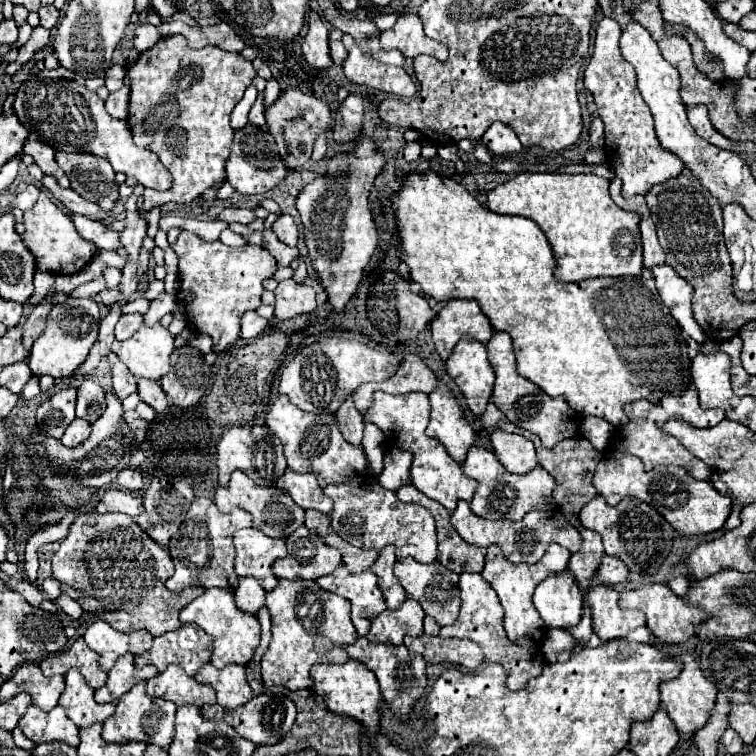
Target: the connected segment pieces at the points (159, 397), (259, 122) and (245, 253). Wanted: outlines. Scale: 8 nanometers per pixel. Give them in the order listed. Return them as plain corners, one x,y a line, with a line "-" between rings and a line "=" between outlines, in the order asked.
138,379
138,395
144,403
148,403
158,415
162,415
168,409
168,397
162,391
162,387
156,381
=
262,95
256,99
254,107
250,109
250,123
256,125
256,127
260,127
260,129
266,125
266,121
264,121
264,99
262,99
=
188,231
180,233
174,243
174,251
180,259
178,303
186,309
188,325
198,333
208,335
214,343
212,349
220,353
234,345
240,337
240,317
248,309
258,309
262,305
262,281
276,273
276,259
258,245
228,247
220,241
206,243

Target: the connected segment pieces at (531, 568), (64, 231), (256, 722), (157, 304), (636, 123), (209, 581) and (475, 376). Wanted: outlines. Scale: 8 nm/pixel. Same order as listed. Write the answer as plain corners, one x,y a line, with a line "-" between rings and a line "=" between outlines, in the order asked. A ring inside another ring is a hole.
490,545
488,547
486,565
484,565
482,577
496,591
498,601
502,603
502,607
506,611
504,629
506,629
506,635
510,637
512,643
516,643
520,647
534,647
534,645
540,645
544,641
544,635
548,633
548,629
544,629
544,621
540,621
540,615
538,615
538,611
536,611
532,601
534,589
548,575
564,573
568,569
568,559
570,559
568,549
564,549
560,545
550,545
546,555
538,563
534,563
534,565
526,565
526,563
514,565
502,555
502,549
498,545
=
42,191
36,205
32,209
28,209
24,213
24,235
22,241
24,245
28,245
30,253
36,257
36,269
38,271
48,271
52,275
70,275
70,273
78,273
80,269
86,267
86,263
94,257
94,253
98,251
92,243
84,241
72,221
68,217
62,217
64,213
50,201
50,197
-
78,259
82,259
84,263
78,263
=
258,695
234,711
224,709
220,705
204,705
202,715
204,719
220,719
228,723
230,727
236,729
240,737
252,741
254,745
274,745
276,741
282,741
290,733
296,719
296,707
286,695
=
162,293
158,299
154,299
148,307
148,313
144,317
144,323
148,327
160,323
160,319
166,315
166,313
172,313
176,309
176,297
174,295
168,295
168,293
=
604,17
596,27
594,55
584,71
584,85
592,93
598,115
606,127
606,159
616,171
616,177
622,179
622,197
628,199
634,195
646,195
654,185
678,177
684,169
684,163
674,153
660,147
660,141
654,133
652,113
636,89
634,67
622,57
618,39
620,25
614,19
=
194,499
190,505
190,511
186,513
184,523
180,525
176,537
172,537
172,543
168,545
170,557
176,565
174,575
166,581
166,587
170,591
180,593
186,587
220,587
220,589
228,589
232,587
232,591
238,585
238,577
234,573
234,545
232,545
232,537
238,529
244,527
252,527
252,515
246,513
244,509
234,509
232,513
220,513
216,503
212,499
=
460,341
446,361
446,371
462,391
472,415
482,417
494,387
494,369
488,363
486,347
478,341

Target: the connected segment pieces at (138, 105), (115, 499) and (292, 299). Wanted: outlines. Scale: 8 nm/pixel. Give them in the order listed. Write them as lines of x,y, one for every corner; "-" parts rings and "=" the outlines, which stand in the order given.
182,35
160,39
138,57
134,67
130,67
130,113
126,121
134,135
134,143
154,151
174,179
170,191
144,190
143,209
146,212
170,201
190,203
210,189
212,183
224,179
228,145
234,137
230,113
244,97
254,77
256,69
250,59
212,45
196,51
188,47
=
110,489
102,495
102,503
106,503
108,511
118,511
128,517
136,517
144,511
142,507
142,497
140,493
130,493
130,491
120,491
120,489
=
294,279
280,281
276,287
276,311
278,319
292,319
296,315
312,313
316,309
316,291
310,285
298,285

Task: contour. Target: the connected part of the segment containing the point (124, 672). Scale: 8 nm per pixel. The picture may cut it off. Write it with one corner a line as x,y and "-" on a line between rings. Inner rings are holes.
126,653
110,669
106,685
96,691
96,697
94,699
98,703
116,703
124,693
128,693
128,689
132,689
132,685
136,685
136,681
148,681
156,673
158,671
154,667
136,669
134,667
134,655

